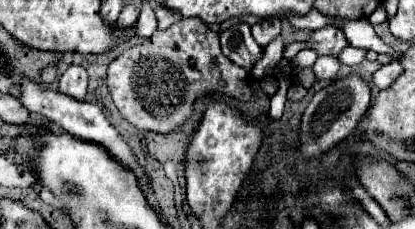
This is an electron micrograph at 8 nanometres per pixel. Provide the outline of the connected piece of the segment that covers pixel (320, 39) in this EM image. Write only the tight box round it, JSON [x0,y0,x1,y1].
[306,26,348,56]

